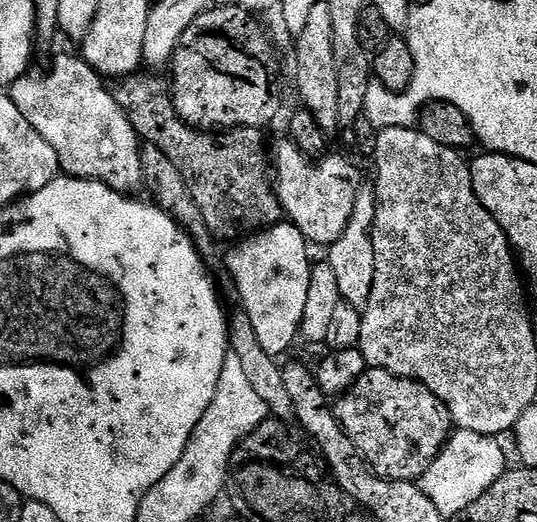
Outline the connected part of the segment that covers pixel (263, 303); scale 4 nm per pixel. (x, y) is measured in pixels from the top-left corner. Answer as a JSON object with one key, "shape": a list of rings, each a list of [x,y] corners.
{"shape":[[[281,220],[276,223],[274,226],[266,226],[263,230],[249,234],[237,241],[236,246],[233,248],[229,254],[225,253],[222,258],[223,265],[228,266],[228,274],[232,277],[232,282],[236,285],[236,294],[240,297],[240,302],[238,302],[239,309],[243,310],[246,316],[249,317],[250,324],[252,325],[252,336],[255,342],[255,345],[259,347],[265,355],[268,356],[279,356],[278,354],[282,353],[283,350],[288,350],[292,346],[292,341],[297,341],[298,335],[300,333],[300,325],[302,324],[303,313],[305,311],[306,305],[306,296],[307,289],[310,288],[310,276],[311,270],[313,268],[314,262],[313,259],[308,259],[308,250],[310,250],[310,243],[307,239],[304,238],[302,232],[289,220]]]}

